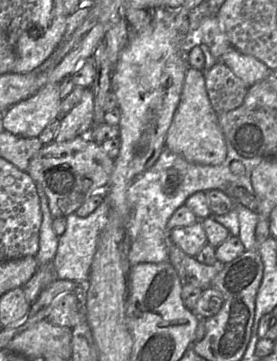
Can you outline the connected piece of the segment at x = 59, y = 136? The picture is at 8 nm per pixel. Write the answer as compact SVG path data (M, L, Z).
M92 86L84 88L80 101L60 117L60 124L53 141L64 142L78 136L88 136L94 124L94 93Z

